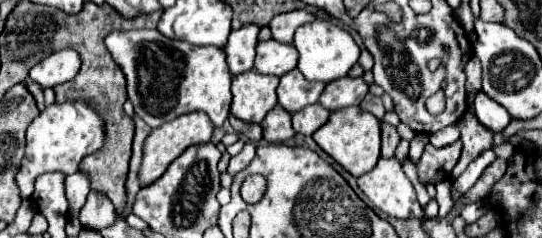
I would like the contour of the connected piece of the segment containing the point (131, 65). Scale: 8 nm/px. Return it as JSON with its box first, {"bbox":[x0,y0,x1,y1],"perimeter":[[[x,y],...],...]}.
{"bbox":[104,29,232,127],"perimeter":[[[156,29],[112,31],[104,43],[114,63],[120,65],[126,75],[128,99],[134,105],[134,113],[150,127],[160,127],[166,121],[192,111],[206,113],[216,127],[228,119],[232,103],[232,75],[226,65],[224,49],[172,41]]]}

